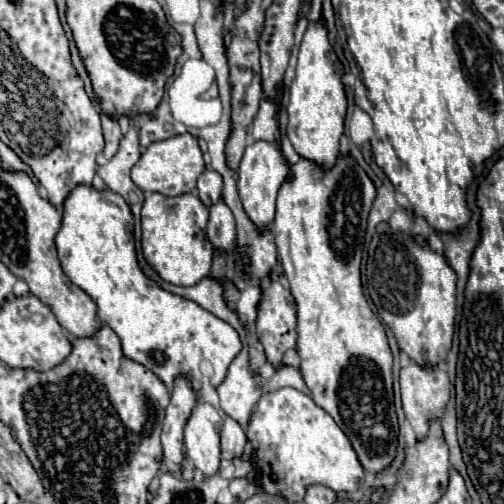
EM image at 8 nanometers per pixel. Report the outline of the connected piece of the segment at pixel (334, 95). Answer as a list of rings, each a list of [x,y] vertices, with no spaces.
[[[323,20],[309,22],[305,36],[299,46],[297,72],[289,88],[287,112],[287,138],[291,140],[295,152],[307,160],[329,170],[339,156],[339,138],[343,134],[343,118],[347,110],[347,98],[343,90],[343,66],[329,44],[327,28]]]

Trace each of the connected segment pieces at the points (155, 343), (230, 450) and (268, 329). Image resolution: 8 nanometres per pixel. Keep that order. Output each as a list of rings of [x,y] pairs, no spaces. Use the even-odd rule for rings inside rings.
[[[77,184],[65,198],[61,214],[61,228],[55,236],[61,268],[75,286],[93,298],[97,304],[99,320],[111,326],[119,336],[123,354],[155,372],[169,390],[179,370],[191,370],[191,382],[195,382],[195,390],[201,388],[203,378],[207,378],[213,386],[219,386],[227,374],[227,366],[241,350],[239,334],[227,322],[207,314],[207,310],[199,310],[195,302],[187,302],[185,298],[161,290],[139,270],[133,240],[133,216],[127,202],[111,190],[95,190],[93,186]]]
[[[225,418],[225,424],[221,428],[221,458],[225,460],[239,458],[245,442],[247,442],[247,436],[239,426],[239,422],[235,422],[233,418]]]
[[[269,282],[263,288],[255,326],[267,360],[281,364],[283,354],[297,340],[297,306],[291,292],[279,282]]]

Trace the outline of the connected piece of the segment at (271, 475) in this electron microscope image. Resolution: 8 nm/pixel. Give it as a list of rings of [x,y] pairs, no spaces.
[[[295,388],[263,394],[251,416],[247,436],[253,444],[253,462],[261,474],[257,484],[267,494],[281,494],[287,502],[303,502],[309,484],[345,488],[345,492],[355,492],[365,484],[365,470],[345,432],[311,396]]]

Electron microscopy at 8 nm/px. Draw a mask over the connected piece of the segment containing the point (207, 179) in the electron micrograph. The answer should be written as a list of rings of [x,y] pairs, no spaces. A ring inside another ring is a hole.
[[[207,168],[197,180],[199,200],[209,208],[221,200],[221,190],[223,190],[223,180],[219,178],[219,174],[215,174],[215,170]]]

